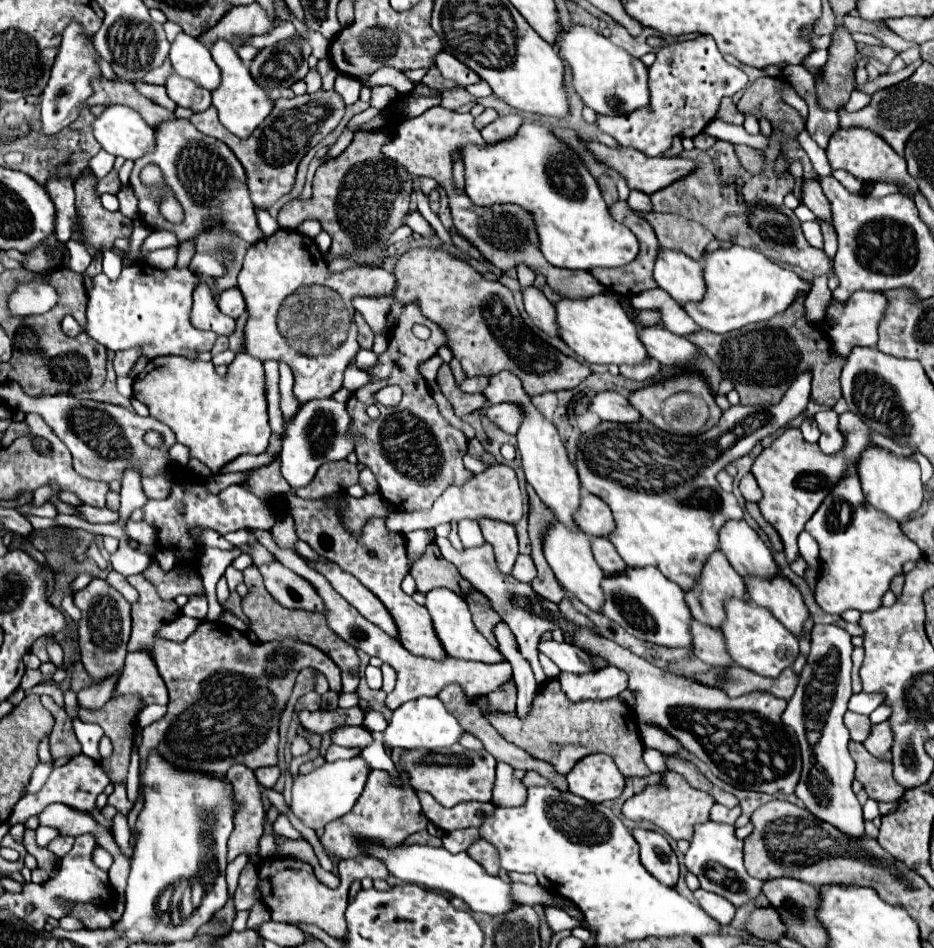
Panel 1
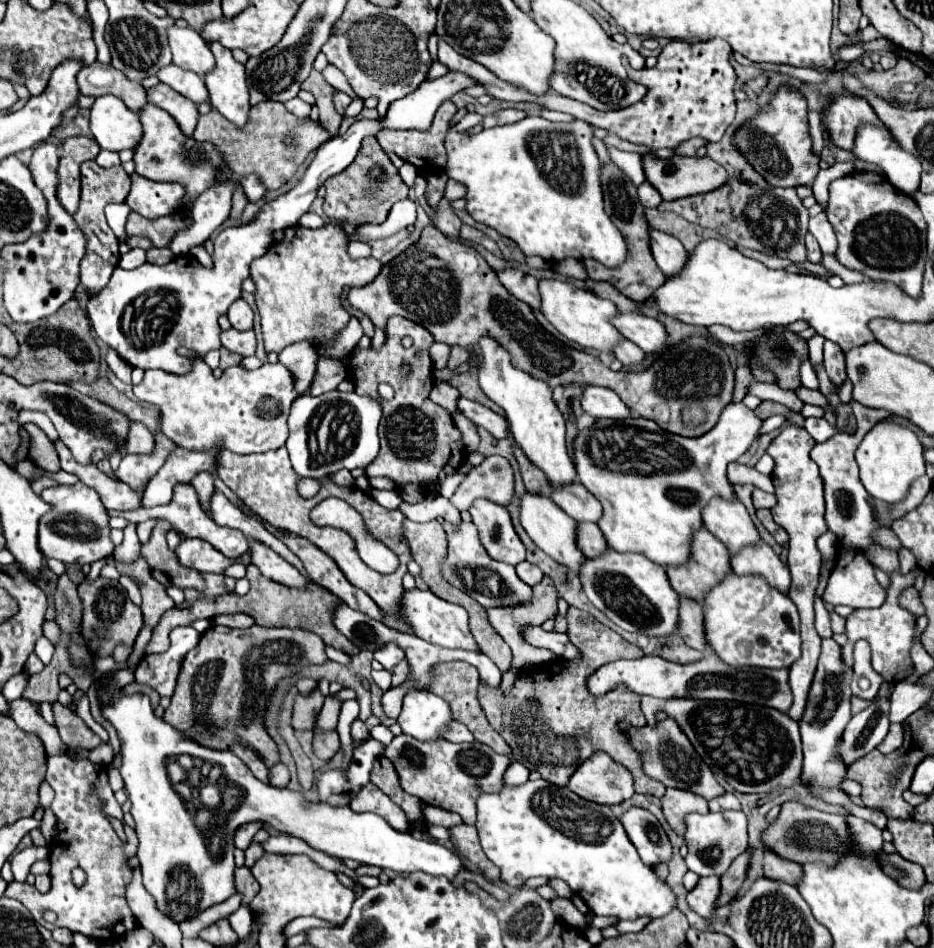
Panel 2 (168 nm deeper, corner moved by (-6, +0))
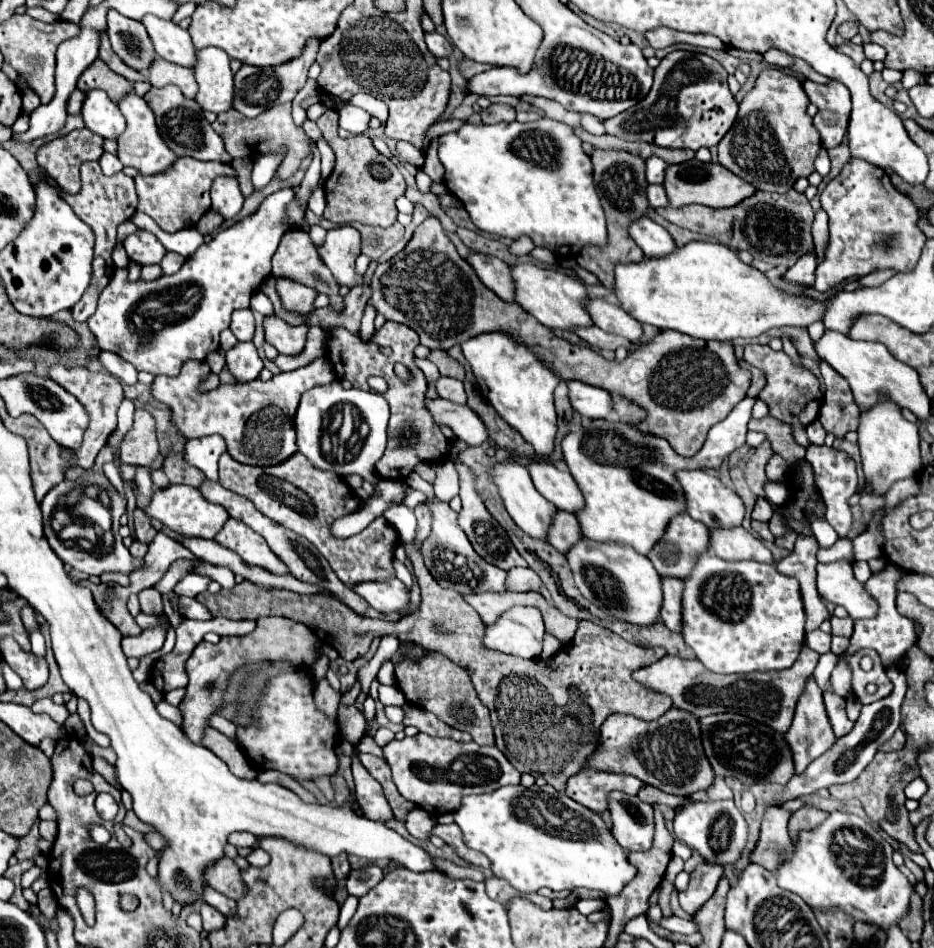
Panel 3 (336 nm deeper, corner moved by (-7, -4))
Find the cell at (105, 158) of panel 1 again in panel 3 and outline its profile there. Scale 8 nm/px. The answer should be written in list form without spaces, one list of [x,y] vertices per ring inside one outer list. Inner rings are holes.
[[[104,153],[104,155],[98,159],[98,163],[100,163],[104,175],[114,175],[114,173],[118,173],[118,171],[124,169],[124,165],[120,163],[120,159],[118,159],[116,155],[112,155],[112,153]]]

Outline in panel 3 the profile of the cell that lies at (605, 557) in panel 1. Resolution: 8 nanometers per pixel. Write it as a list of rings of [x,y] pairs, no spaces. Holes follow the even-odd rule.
[[[556,511],[554,523],[550,525],[548,543],[560,553],[566,553],[578,539],[582,539],[582,533],[576,517],[568,511]]]

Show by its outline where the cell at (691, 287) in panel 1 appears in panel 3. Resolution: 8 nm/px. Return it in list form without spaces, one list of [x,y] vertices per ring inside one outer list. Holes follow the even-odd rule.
[[[642,215],[636,221],[632,221],[628,233],[646,257],[664,257],[676,249],[670,233],[658,223],[654,223],[648,215]]]

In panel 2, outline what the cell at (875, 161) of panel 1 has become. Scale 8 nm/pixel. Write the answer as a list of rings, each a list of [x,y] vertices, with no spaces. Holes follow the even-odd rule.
[[[839,95],[831,105],[827,105],[825,127],[833,143],[841,149],[853,149],[853,137],[861,123],[879,123],[873,107],[863,97],[857,95]]]

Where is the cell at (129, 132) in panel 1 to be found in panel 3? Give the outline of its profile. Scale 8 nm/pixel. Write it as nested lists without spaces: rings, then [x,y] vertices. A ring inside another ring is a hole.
[[[98,89],[86,93],[82,103],[82,117],[86,127],[102,137],[118,137],[126,129],[126,119],[118,105]]]

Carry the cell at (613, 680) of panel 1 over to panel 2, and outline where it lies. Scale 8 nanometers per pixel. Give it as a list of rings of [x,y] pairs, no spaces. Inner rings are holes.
[[[707,653],[701,661],[689,663],[689,665],[677,665],[669,663],[663,657],[657,655],[645,655],[635,661],[613,661],[603,667],[599,667],[589,679],[587,687],[595,697],[605,695],[617,685],[629,687],[633,693],[639,695],[651,695],[651,697],[693,697],[693,699],[727,699],[727,701],[741,701],[741,703],[757,703],[765,707],[779,709],[787,713],[791,707],[791,687],[789,687],[789,669],[757,669],[757,667],[735,667],[735,677],[733,677],[733,667],[721,663],[717,655]]]

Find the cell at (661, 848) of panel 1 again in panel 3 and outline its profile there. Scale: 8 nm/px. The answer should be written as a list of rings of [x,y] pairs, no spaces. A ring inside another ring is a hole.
[[[622,791],[608,795],[612,835],[626,851],[648,851],[654,835],[652,805]]]

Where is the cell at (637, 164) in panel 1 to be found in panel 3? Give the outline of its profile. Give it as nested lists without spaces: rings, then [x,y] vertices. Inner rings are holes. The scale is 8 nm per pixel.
[[[698,159],[670,165],[666,169],[664,189],[668,193],[672,207],[684,207],[684,205],[698,203],[698,205],[706,205],[712,209],[736,207],[738,203],[742,203],[742,199],[748,199],[750,195],[754,195],[754,191],[758,191],[752,187],[752,183],[738,179],[738,175],[732,175],[732,171],[726,171],[726,167],[722,167],[720,163],[702,163]]]

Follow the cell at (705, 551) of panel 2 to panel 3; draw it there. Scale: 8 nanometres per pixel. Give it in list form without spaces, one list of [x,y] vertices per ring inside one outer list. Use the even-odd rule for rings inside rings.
[[[678,513],[674,519],[670,519],[662,539],[654,545],[654,549],[646,555],[656,571],[662,577],[688,577],[690,569],[696,565],[696,557],[700,551],[708,549],[708,527],[704,523],[698,523],[696,519],[690,519],[688,513]]]

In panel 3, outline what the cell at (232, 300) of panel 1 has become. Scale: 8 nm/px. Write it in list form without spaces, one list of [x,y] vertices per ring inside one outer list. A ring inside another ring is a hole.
[[[250,309],[234,311],[230,329],[238,337],[238,341],[250,341],[254,337],[254,317],[252,317],[252,311]]]

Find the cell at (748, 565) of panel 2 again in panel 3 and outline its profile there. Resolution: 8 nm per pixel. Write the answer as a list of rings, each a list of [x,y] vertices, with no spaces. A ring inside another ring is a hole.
[[[744,527],[732,529],[714,529],[710,531],[710,549],[728,561],[742,561],[754,559],[762,563],[774,563],[772,553],[764,547],[764,543],[748,533]]]

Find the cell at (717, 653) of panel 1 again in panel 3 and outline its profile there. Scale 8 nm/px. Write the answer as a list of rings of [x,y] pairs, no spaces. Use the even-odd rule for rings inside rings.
[[[662,577],[662,611],[660,611],[660,619],[662,623],[672,629],[672,631],[680,631],[682,627],[682,579],[676,577]]]

